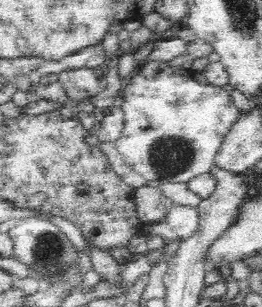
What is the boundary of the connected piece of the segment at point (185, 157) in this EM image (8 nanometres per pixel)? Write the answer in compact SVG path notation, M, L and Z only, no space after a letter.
M148 60L144 65L138 67L136 75L126 83L122 88L124 93L124 104L121 109L124 110L124 129L120 139L116 141L116 147L120 150L120 155L124 157L125 164L138 175L142 175L148 181L161 181L170 183L188 183L192 177L201 173L210 172L215 164L215 157L220 149L221 143L230 129L230 126L236 121L240 110L234 105L230 98L230 93L220 87L203 84L192 76L192 72L184 69L173 69L166 61Z

